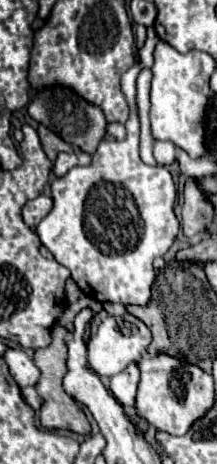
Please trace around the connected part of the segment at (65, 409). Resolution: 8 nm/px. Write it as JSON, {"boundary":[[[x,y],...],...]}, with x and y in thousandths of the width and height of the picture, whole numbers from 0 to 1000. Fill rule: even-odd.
{"boundary":[[[249,703],[240,707],[240,737],[230,737],[230,746],[157,759],[157,780],[166,780],[166,789],[194,802],[184,823],[166,828],[166,845],[203,862],[194,879],[184,879],[184,914],[203,922],[230,922],[230,927],[267,922],[267,927],[332,927],[350,935],[415,935],[415,909],[406,909],[387,884],[286,836],[286,815],[313,802],[313,793],[304,793],[304,737],[295,737],[295,724],[304,724],[304,707]]]}

